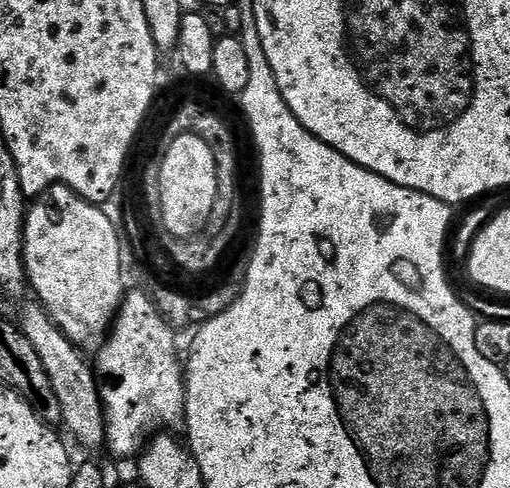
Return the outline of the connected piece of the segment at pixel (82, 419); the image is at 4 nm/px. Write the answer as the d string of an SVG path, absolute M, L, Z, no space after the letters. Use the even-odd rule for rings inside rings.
M31 301L21 311L19 318L21 330L31 340L31 345L35 347L39 360L43 362L43 371L47 371L47 379L51 379L51 387L55 387L55 395L59 399L59 407L63 407L61 416L61 425L69 428L69 433L85 449L102 449L106 448L105 444L105 407L101 403L99 392L99 383L95 378L94 370L85 362L85 357L80 348L76 346L49 317L49 314L42 308L40 302Z

